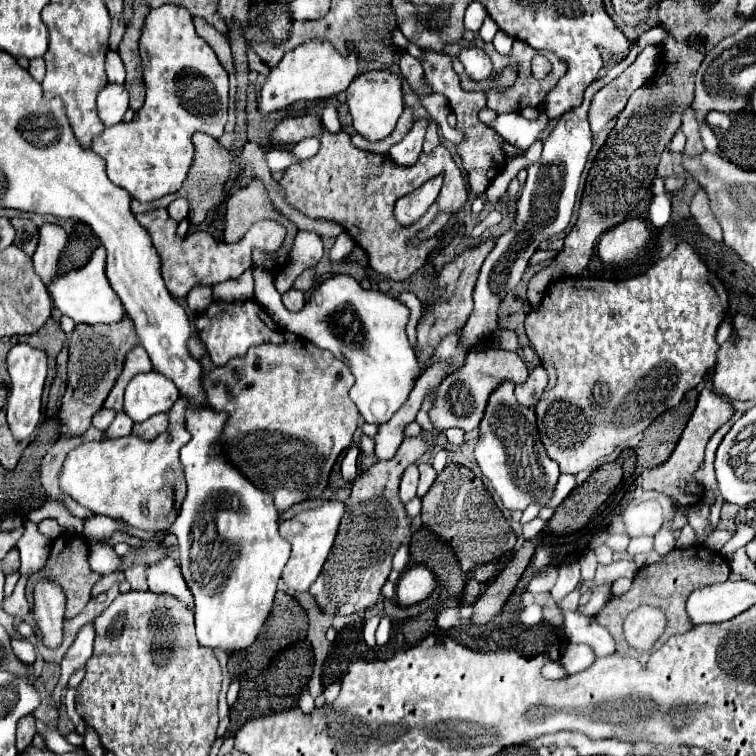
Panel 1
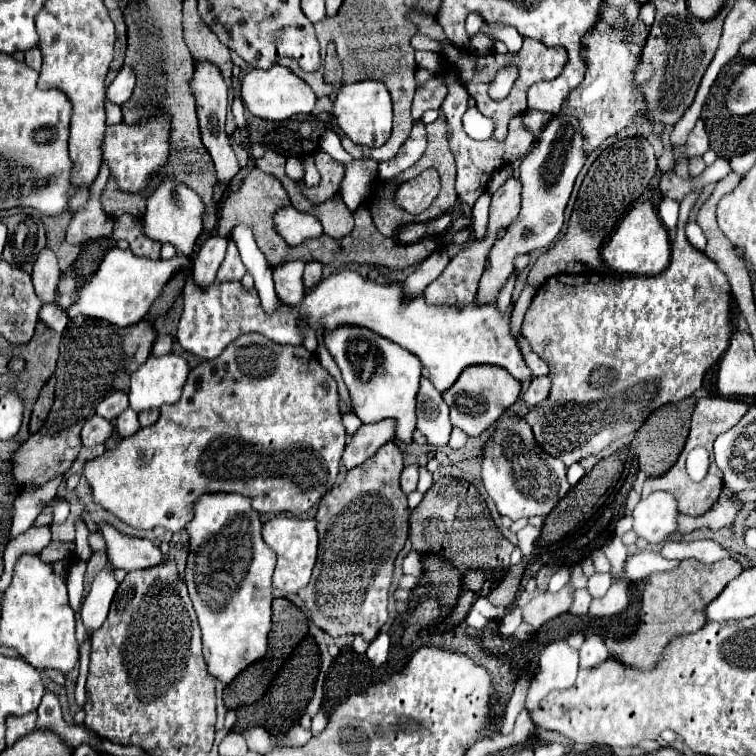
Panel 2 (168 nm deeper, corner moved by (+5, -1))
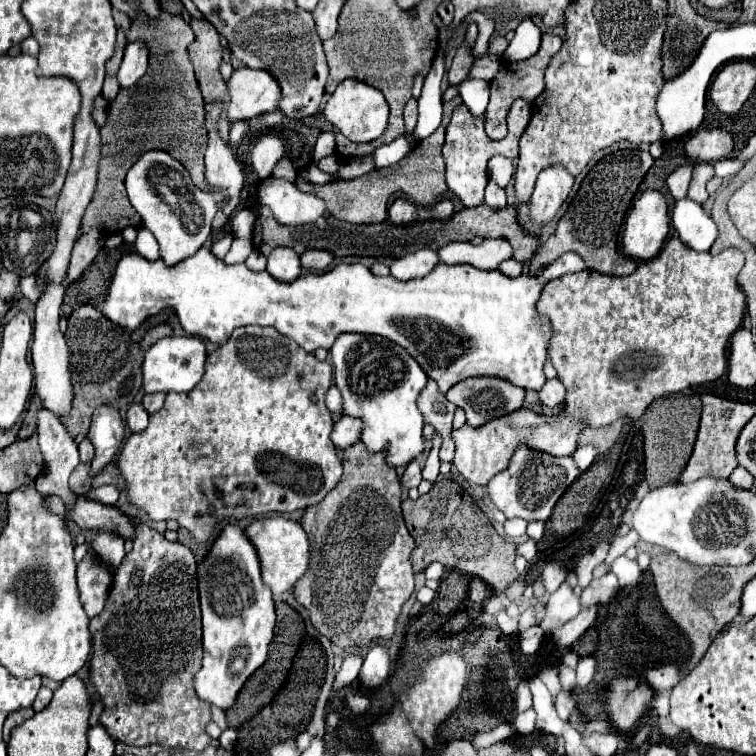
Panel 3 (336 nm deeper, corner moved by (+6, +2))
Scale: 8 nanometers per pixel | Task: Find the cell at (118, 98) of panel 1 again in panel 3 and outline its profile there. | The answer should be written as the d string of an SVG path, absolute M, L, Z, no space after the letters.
M130 42L126 46L124 52L124 60L118 72L120 78L120 86L132 86L134 82L140 80L140 76L144 76L148 70L148 46L144 46L144 42Z

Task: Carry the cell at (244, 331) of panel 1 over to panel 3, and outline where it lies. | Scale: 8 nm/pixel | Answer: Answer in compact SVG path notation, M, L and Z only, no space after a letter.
M200 248L194 256L178 262L176 266L166 266L160 260L146 260L140 254L132 252L122 256L116 266L112 286L106 302L98 306L114 324L120 328L136 330L150 316L156 316L164 308L174 308L181 319L181 326L186 334L202 336L212 344L224 344L234 328L260 324L272 326L280 334L298 342L306 352L316 348L330 348L334 340L344 332L358 334L378 334L384 336L402 348L406 348L416 362L424 368L428 378L432 378L440 392L448 392L460 380L472 376L494 376L510 380L516 386L526 390L540 390L546 382L544 362L548 360L548 344L552 336L552 326L548 318L542 318L536 310L536 302L542 294L542 286L554 278L564 276L566 272L586 270L584 260L574 254L562 254L556 262L546 266L540 276L522 274L518 278L508 278L498 270L478 270L470 264L444 264L438 262L432 272L422 278L400 282L394 276L374 276L362 264L338 264L328 272L304 272L296 282L280 282L272 278L266 270L254 272L248 270L244 262L236 266L226 266L216 258L210 248Z

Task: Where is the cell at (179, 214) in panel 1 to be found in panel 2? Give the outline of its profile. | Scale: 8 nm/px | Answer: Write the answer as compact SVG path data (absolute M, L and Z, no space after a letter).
M165 181L147 199L147 213L143 221L147 237L159 243L171 243L177 247L179 255L189 255L193 251L197 237L203 231L203 201L189 187L175 181Z

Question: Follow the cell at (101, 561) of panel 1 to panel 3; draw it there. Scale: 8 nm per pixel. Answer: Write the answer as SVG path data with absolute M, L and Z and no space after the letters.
M46 408L38 410L36 432L38 432L40 450L42 450L42 456L44 456L44 466L46 466L44 474L40 474L40 478L36 478L36 490L40 490L40 494L44 494L44 496L46 494L58 494L58 496L62 496L64 504L70 506L72 500L74 500L74 492L68 488L68 476L80 464L80 460L78 460L78 444L68 434L68 430L62 426L60 418L54 416Z

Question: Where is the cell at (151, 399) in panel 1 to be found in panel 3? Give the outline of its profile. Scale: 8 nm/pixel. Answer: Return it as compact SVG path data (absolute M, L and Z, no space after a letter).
M168 336L160 338L144 358L144 390L146 392L190 392L204 376L206 342L200 336Z

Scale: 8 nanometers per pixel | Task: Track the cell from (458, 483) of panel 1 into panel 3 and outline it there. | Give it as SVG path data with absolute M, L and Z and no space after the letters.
M440 478L432 490L418 500L402 502L402 516L406 528L414 536L416 548L410 554L416 574L422 574L432 562L442 562L448 568L462 570L474 578L486 582L492 592L504 592L508 584L518 580L518 570L514 568L516 544L498 536L486 514L478 508L472 496L450 478Z

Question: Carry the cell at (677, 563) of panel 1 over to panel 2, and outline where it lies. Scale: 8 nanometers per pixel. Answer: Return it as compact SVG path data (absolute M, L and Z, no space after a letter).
M683 559L677 569L671 571L659 571L653 573L643 591L641 599L641 615L643 615L643 627L637 633L631 633L627 637L605 637L605 645L613 657L623 661L625 665L643 667L649 669L657 659L663 647L677 635L695 633L705 625L705 605L713 601L723 587L741 573L743 567L735 559L721 559L717 563L701 563L697 559Z

